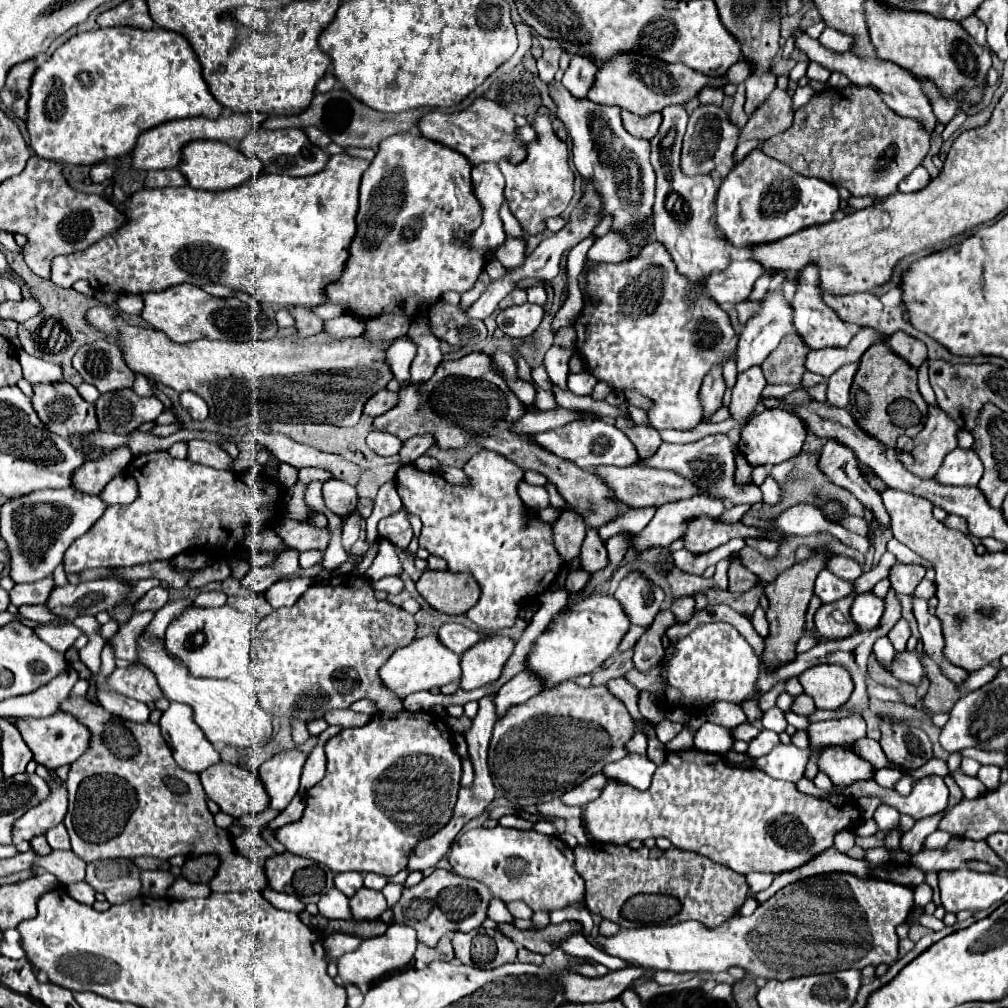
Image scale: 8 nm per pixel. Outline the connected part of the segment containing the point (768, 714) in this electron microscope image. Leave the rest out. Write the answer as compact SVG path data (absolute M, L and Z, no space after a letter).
M771 707L769 711L765 711L765 713L763 713L761 725L763 725L763 729L775 731L775 733L783 733L783 731L785 731L785 727L787 727L785 713L783 713L779 707Z

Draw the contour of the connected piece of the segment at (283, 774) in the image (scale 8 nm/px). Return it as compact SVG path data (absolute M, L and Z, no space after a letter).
M293 749L293 751L277 753L275 757L267 759L261 765L259 777L269 795L269 809L283 811L297 795L305 757L307 757L305 753Z

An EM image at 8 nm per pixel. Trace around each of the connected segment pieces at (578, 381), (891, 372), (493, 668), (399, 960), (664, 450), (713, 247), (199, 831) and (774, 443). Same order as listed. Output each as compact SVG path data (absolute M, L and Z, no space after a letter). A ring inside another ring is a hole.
M569 373L567 377L567 389L572 393L579 396L591 395L595 385L597 385L597 379L591 377L591 373Z
M873 343L863 355L850 392L854 395L860 389L869 393L871 407L868 406L868 411L865 412L867 401L857 399L857 406L852 405L853 413L857 423L865 425L865 433L875 437L877 441L895 449L895 441L899 435L905 435L905 429L911 427L911 437L915 437L923 429L923 425L919 423L925 423L927 419L927 405L917 391L917 371L909 363L905 363L905 359L897 357L887 345Z
M495 633L493 637L481 639L469 653L461 655L461 689L471 691L477 687L483 687L487 683L493 683L505 665L505 661L513 653L513 639L507 635Z
M393 923L385 935L381 937L373 937L373 939L367 939L361 943L361 947L353 953L345 953L337 959L337 971L339 971L339 977L345 981L345 983L353 983L357 985L361 991L367 991L369 989L369 983L377 981L379 977L385 977L385 975L391 975L395 971L399 971L401 967L405 967L413 955L415 955L415 947L417 947L417 937L413 933L413 929L409 929L407 925L397 925Z
M709 435L709 437L703 437L703 439L699 439L695 443L687 443L687 445L663 442L657 453L647 459L639 459L637 465L649 465L649 467L657 467L657 469L675 471L681 477L699 485L699 489L703 489L707 495L717 497L717 499L729 497L735 505L761 503L761 489L755 483L743 485L743 487L735 485L735 481L733 481L735 447L727 439L727 435Z
M685 105L665 107L661 115L663 123L659 127L659 133L651 141L651 163L657 173L657 193L653 205L655 239L661 241L661 245L665 245L665 249L673 257L673 263L677 265L677 271L691 283L699 283L713 271L725 271L731 263L731 255L723 241L723 235L717 231L713 223L711 203L715 199L717 187L711 175L685 177L681 173L679 155L687 125Z
M69 695L59 709L77 717L91 731L87 753L71 763L65 781L69 791L65 827L71 835L73 853L85 863L141 855L171 859L175 855L213 853L221 865L211 881L211 891L263 891L267 887L263 869L235 853L229 831L215 825L199 775L183 771L175 763L159 725L151 721L133 723L109 715L99 703L79 695ZM131 789L135 803L131 803Z
M765 409L755 413L741 429L741 439L737 443L737 449L743 453L743 457L751 467L757 465L769 467L769 465L783 463L791 457L797 457L801 453L805 437L807 437L807 429L797 415L787 413L785 409Z

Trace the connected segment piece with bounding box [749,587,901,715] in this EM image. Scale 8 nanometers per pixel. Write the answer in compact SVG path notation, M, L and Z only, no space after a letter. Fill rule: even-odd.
M891 587L891 589L887 591L887 597L885 597L885 613L883 613L883 617L881 617L881 623L879 623L875 629L865 631L865 633L855 633L855 635L851 635L851 637L847 637L847 639L839 639L839 641L819 641L813 649L809 649L809 651L805 651L805 653L799 653L793 661L789 661L789 663L785 663L785 665L781 665L781 667L777 667L777 669L765 669L765 665L763 665L763 661L761 661L761 677L757 679L757 693L749 693L749 699L757 699L757 697L765 695L765 693L767 693L775 683L779 683L781 679L797 677L797 675L801 675L805 669L813 667L813 665L819 665L819 663L835 663L835 665L845 667L845 669L851 673L851 679L853 679L853 683L855 683L855 691L853 691L851 699L845 703L845 707L857 709L855 713L861 715L865 709L869 709L869 701L867 701L869 697L867 697L867 689L865 689L865 677L867 677L867 659L869 659L869 655L871 655L871 647L873 647L875 639L879 639L879 637L883 637L883 635L887 635L887 633L891 631L891 627L897 623L899 617L901 617L901 601L899 601L895 589Z

